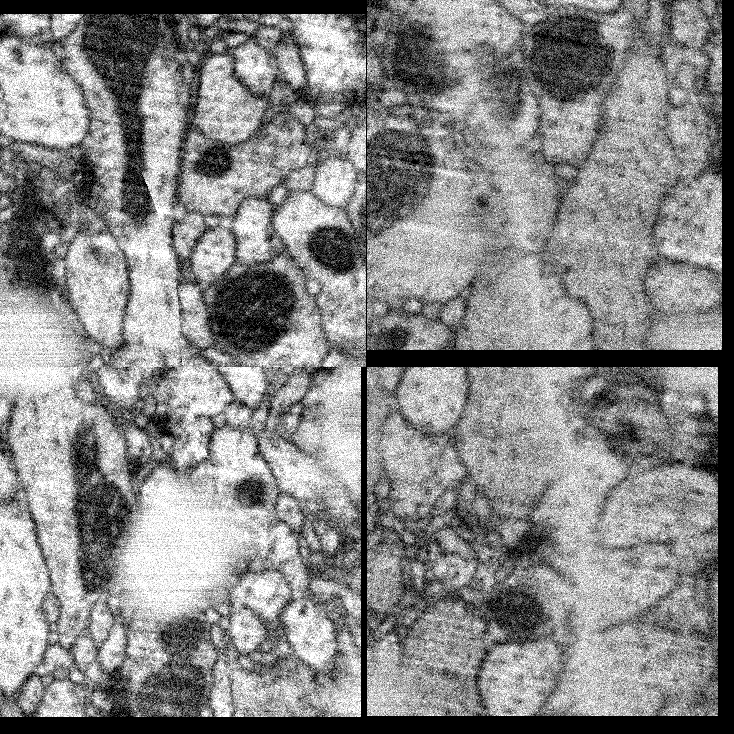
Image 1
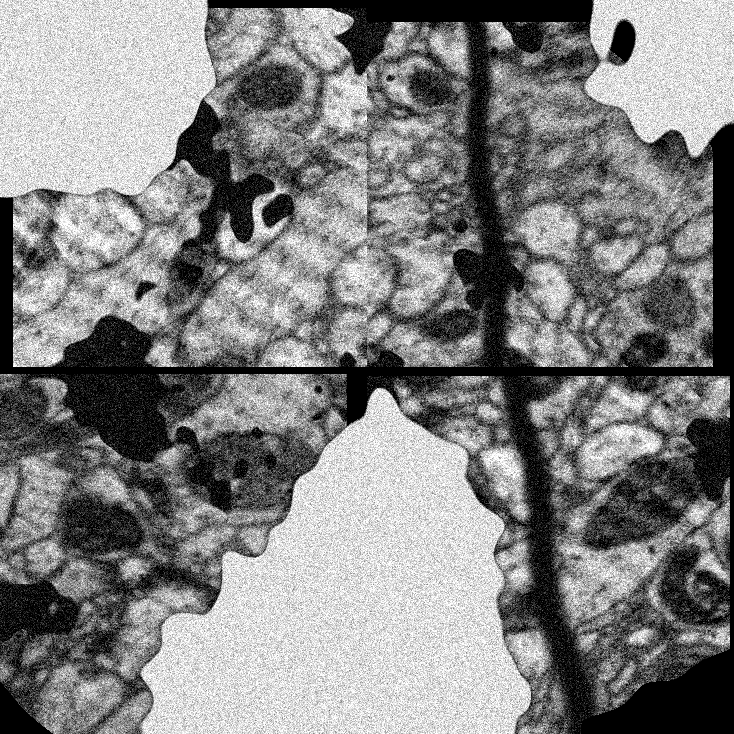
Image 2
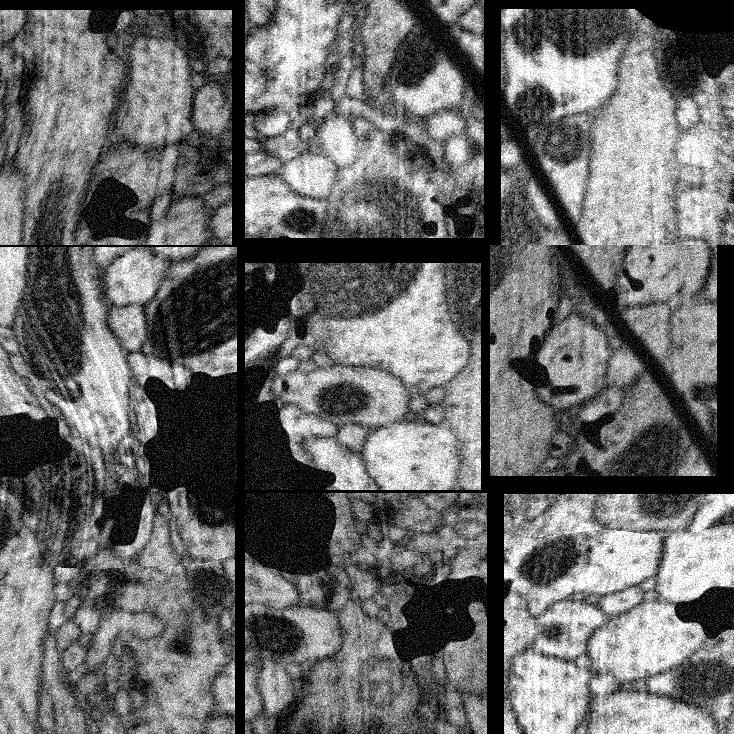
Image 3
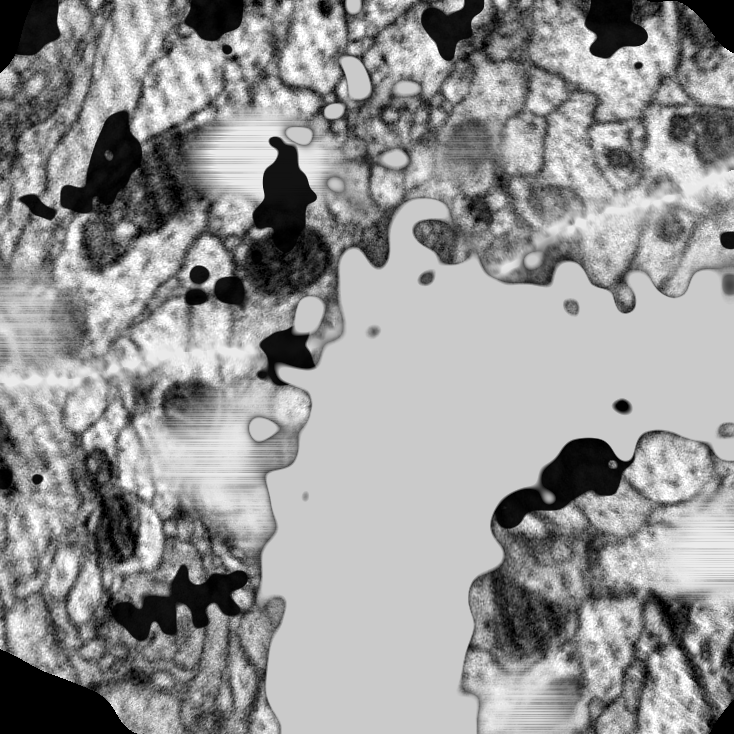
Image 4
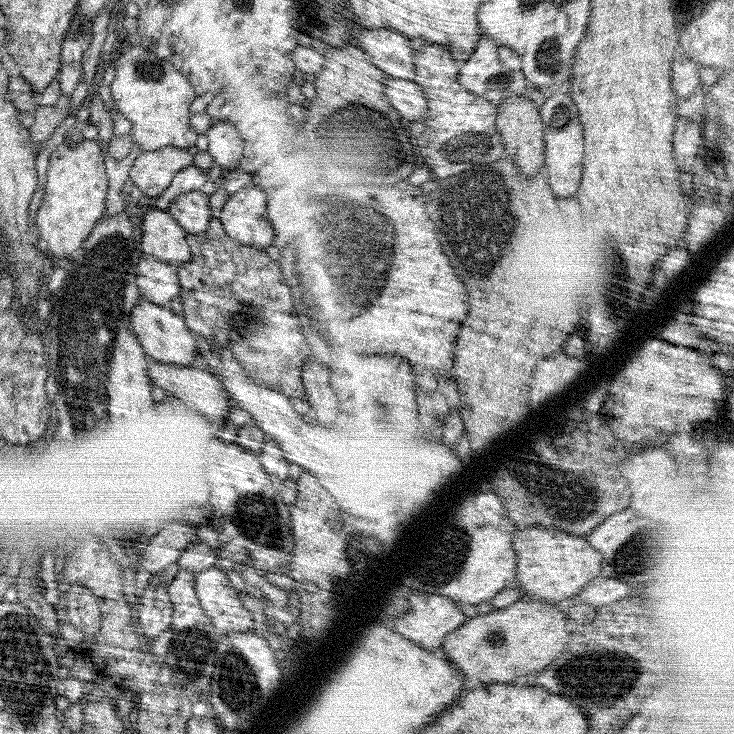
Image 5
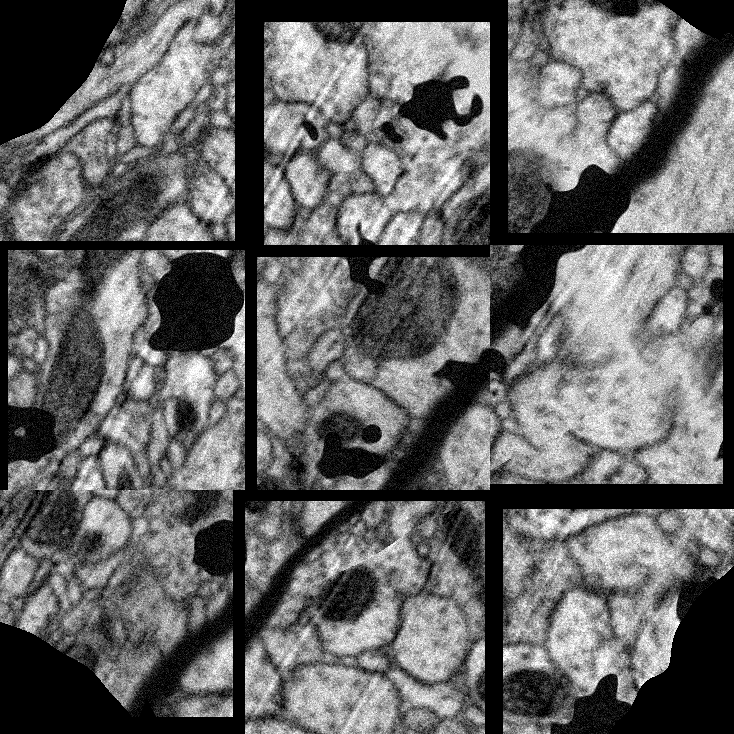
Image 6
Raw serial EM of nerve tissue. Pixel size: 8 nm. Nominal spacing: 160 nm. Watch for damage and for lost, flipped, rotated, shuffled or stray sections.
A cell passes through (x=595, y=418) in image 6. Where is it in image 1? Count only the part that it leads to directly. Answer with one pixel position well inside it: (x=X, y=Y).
(x=702, y=221)

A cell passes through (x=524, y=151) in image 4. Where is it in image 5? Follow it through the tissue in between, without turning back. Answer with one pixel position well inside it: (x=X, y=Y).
(x=406, y=96)

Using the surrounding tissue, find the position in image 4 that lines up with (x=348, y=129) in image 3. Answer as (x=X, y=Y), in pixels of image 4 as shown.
(x=443, y=154)

